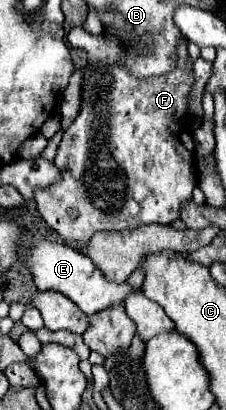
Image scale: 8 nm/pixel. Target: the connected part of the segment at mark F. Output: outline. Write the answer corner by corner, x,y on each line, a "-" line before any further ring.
73,27
67,39
71,47
87,51
89,61
83,73
81,111
71,127
63,131
63,139
53,159
61,177
45,189
35,189
35,203
41,217
67,243
87,241
95,231
121,231
147,223
173,223
179,219
181,203
191,199
191,191
197,183
193,119
187,119
191,115
189,93
195,85
193,69
187,69
187,39
181,37
177,43
177,65
169,73
149,79
133,77
127,71
127,65
123,63
125,47
107,33
91,35
83,27

